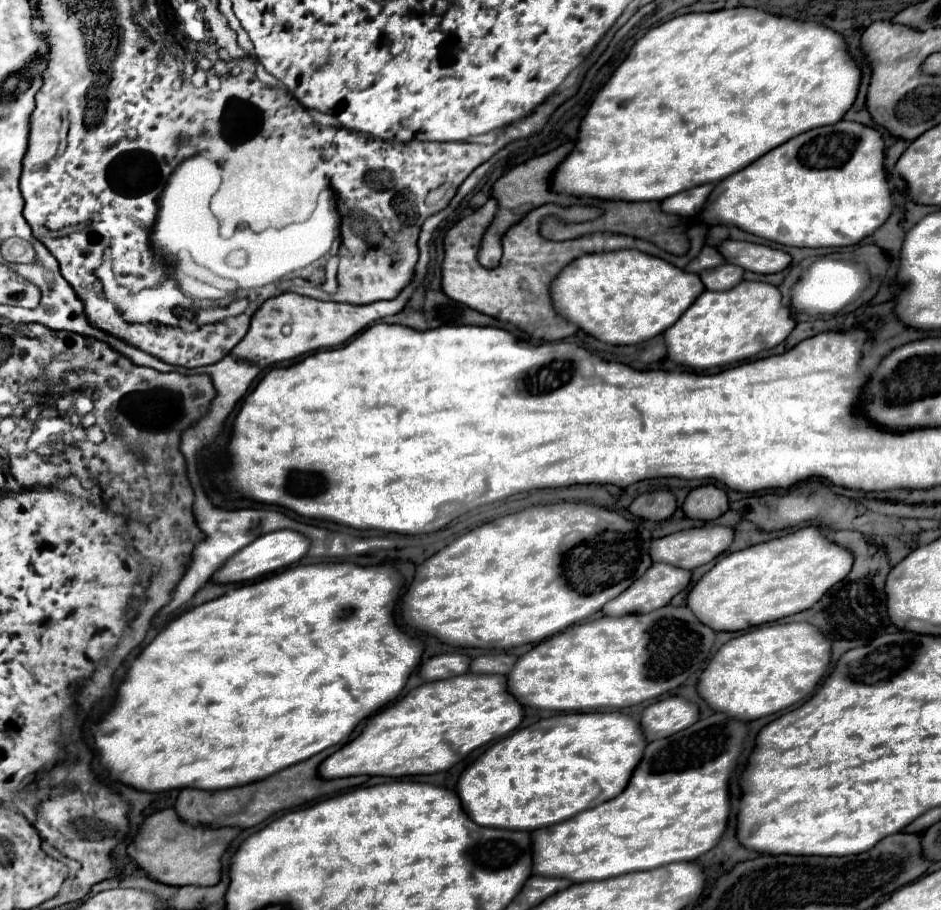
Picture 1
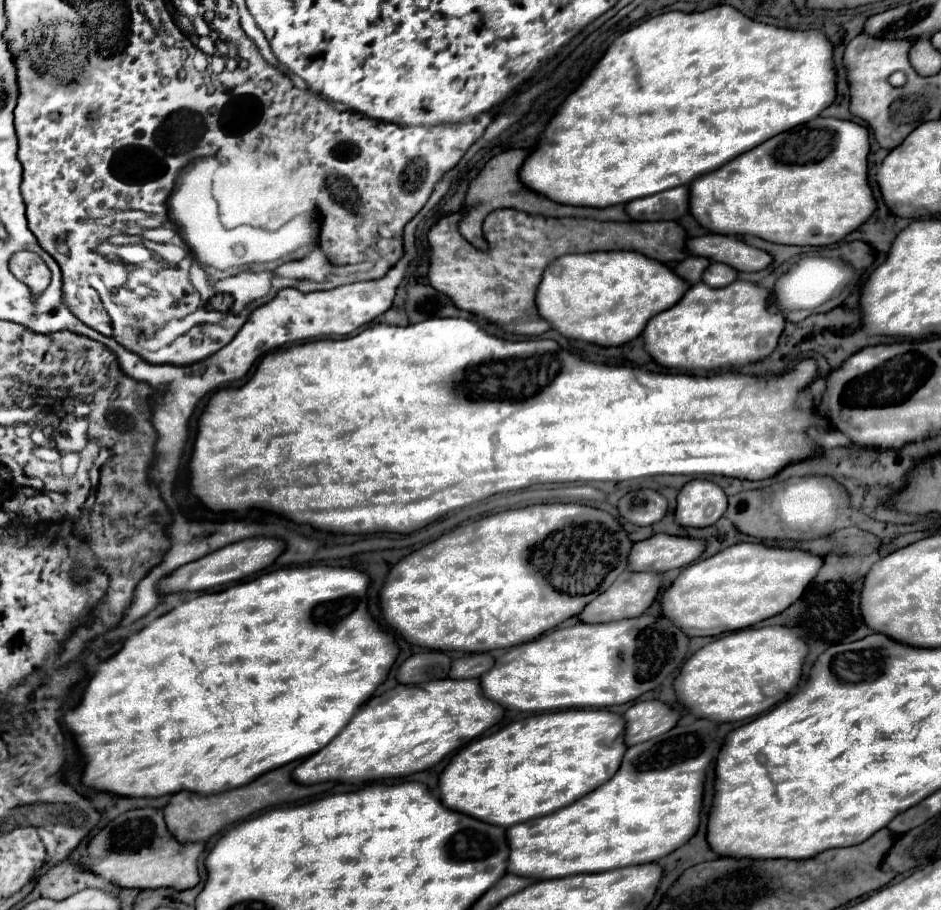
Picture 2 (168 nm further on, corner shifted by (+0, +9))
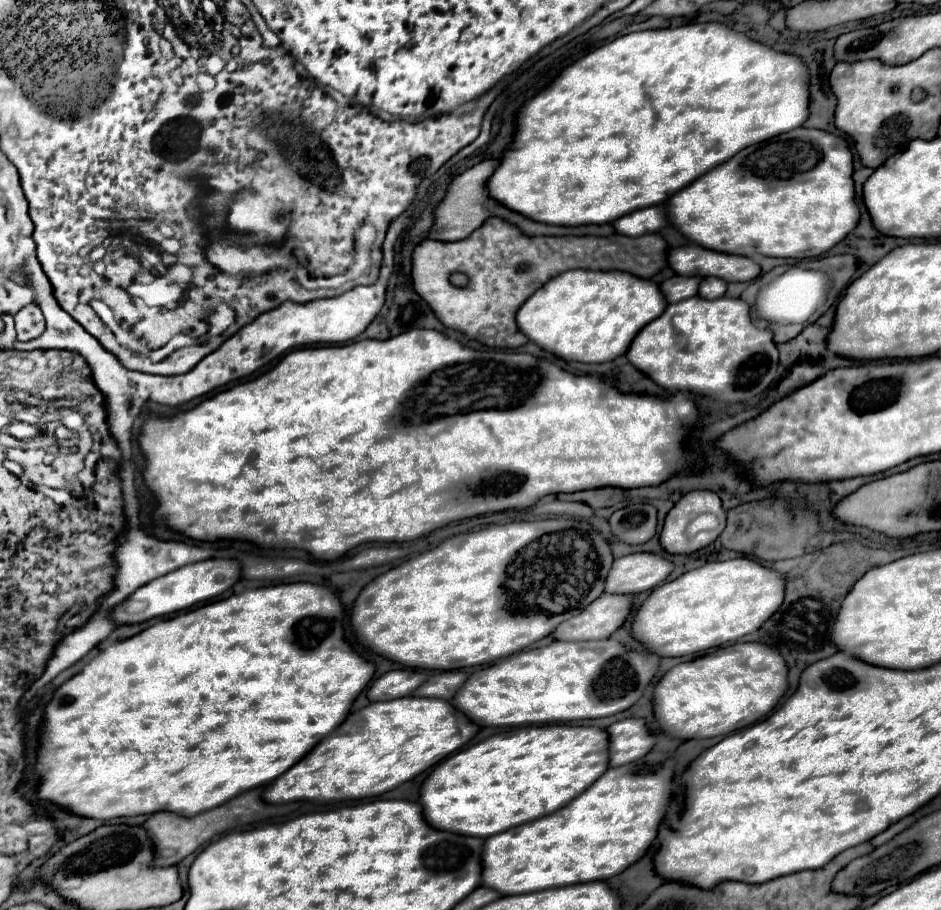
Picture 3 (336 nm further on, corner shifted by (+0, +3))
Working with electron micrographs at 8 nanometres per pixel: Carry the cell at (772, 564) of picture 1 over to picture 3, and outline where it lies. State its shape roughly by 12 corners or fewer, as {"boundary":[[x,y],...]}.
{"boundary":[[757,560],[657,586],[631,636],[661,658],[755,632],[783,600]]}

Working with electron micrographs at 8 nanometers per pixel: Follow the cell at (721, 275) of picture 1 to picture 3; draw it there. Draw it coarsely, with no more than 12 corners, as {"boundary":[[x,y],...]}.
{"boundary":[[705,278],[697,296],[705,300],[721,298],[727,284],[719,278]]}

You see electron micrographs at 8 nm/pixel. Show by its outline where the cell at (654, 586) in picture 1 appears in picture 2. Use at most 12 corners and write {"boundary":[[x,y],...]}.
{"boundary":[[625,572],[589,602],[581,622],[641,616],[663,574]]}

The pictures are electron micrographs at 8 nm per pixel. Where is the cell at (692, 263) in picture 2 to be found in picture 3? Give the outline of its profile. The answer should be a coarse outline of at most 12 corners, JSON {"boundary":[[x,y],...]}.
{"boundary":[[673,276],[661,284],[667,304],[697,296],[701,278]]}

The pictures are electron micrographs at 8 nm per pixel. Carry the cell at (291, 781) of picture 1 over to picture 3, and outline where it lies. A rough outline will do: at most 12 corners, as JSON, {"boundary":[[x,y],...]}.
{"boundary":[[263,788],[183,818],[151,814],[153,866],[175,866],[215,836],[287,816],[297,804],[271,806]]}

